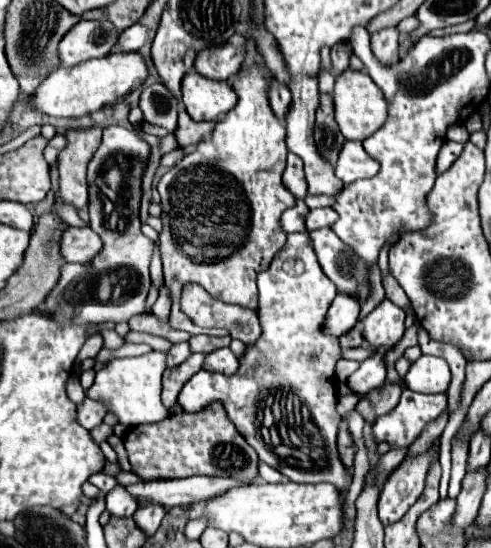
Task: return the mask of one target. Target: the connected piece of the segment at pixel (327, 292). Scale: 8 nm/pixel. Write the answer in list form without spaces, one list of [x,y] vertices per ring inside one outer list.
[[[308,231],[288,235],[284,249],[280,249],[280,253],[276,253],[276,257],[272,259],[272,265],[258,275],[258,293],[258,319],[262,335],[254,345],[248,345],[248,349],[260,349],[260,353],[248,351],[246,357],[240,359],[238,373],[232,377],[216,371],[198,371],[184,383],[178,395],[178,405],[182,407],[182,411],[194,413],[214,399],[222,401],[230,421],[236,425],[248,445],[256,449],[260,461],[278,469],[294,483],[326,481],[336,485],[340,495],[344,495],[352,483],[352,471],[344,469],[336,445],[340,415],[336,411],[338,397],[334,387],[334,365],[340,359],[340,345],[338,339],[326,339],[322,335],[324,315],[328,311],[328,305],[332,303],[332,297],[336,297],[336,287],[320,269],[320,263],[316,261],[316,253],[312,249],[312,241],[308,241]]]

